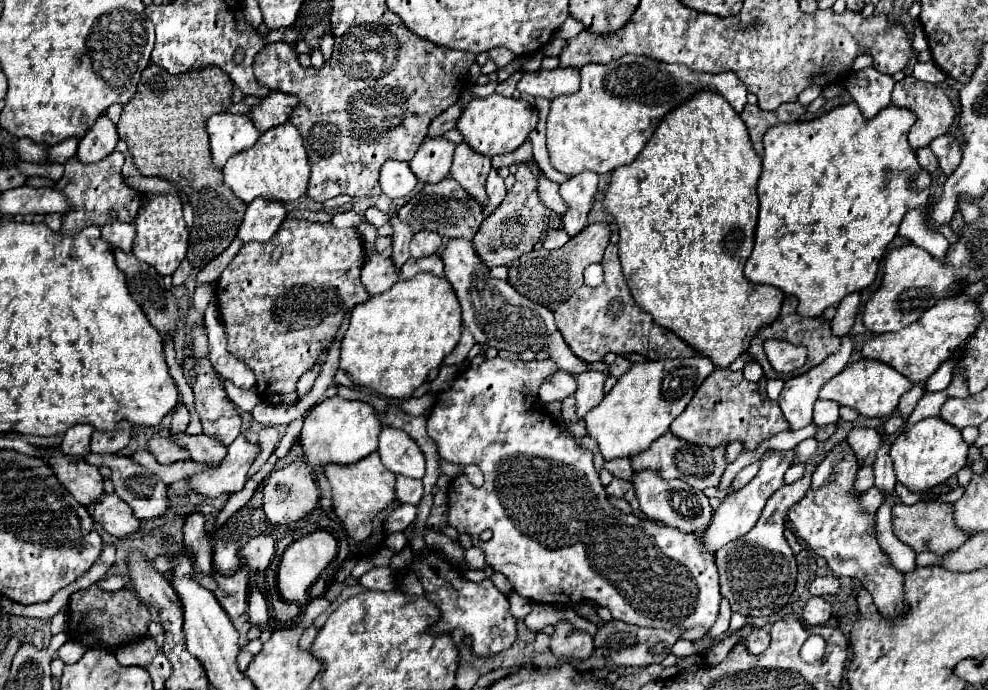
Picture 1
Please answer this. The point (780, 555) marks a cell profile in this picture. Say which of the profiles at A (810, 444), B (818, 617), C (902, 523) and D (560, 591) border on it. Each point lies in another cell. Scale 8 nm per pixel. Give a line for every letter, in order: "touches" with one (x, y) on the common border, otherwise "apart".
A: touches (812, 457)
B: apart
C: apart
D: touches (718, 574)

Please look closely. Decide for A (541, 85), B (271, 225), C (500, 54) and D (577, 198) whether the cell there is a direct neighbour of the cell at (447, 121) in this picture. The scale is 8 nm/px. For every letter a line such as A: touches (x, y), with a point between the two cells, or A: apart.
A: apart
B: apart
C: apart
D: apart

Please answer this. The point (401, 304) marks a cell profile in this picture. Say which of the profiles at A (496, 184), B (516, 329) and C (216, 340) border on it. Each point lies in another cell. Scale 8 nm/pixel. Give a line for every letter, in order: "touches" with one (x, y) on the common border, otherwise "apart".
A: apart
B: touches (456, 297)
C: apart

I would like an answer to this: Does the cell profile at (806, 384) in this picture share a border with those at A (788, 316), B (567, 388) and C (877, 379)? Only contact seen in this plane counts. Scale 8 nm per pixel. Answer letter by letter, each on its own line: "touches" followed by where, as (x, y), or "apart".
A: touches (817, 365)
B: apart
C: touches (834, 376)

